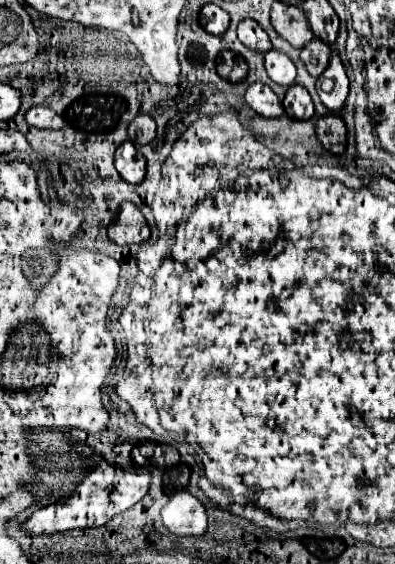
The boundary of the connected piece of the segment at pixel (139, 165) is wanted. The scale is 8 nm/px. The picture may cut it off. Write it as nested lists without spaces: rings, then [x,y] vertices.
[[[121,144],[115,152],[115,168],[129,184],[139,184],[145,178],[145,158],[137,152],[135,144]]]

